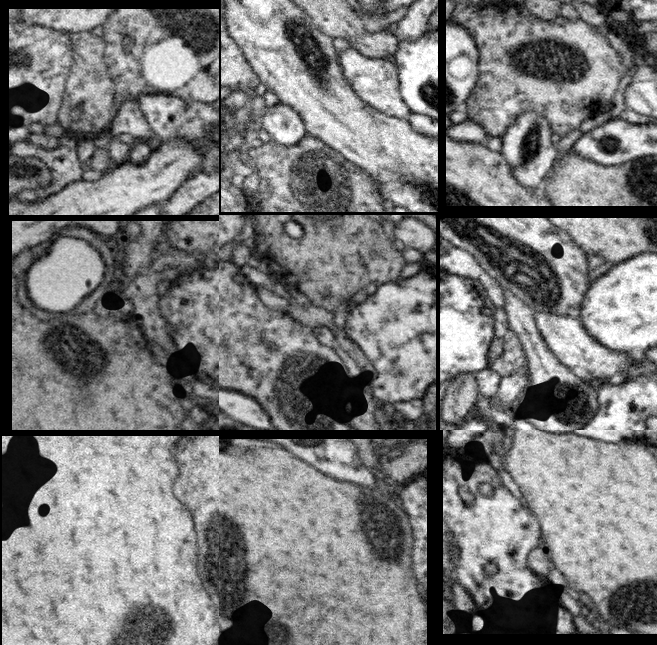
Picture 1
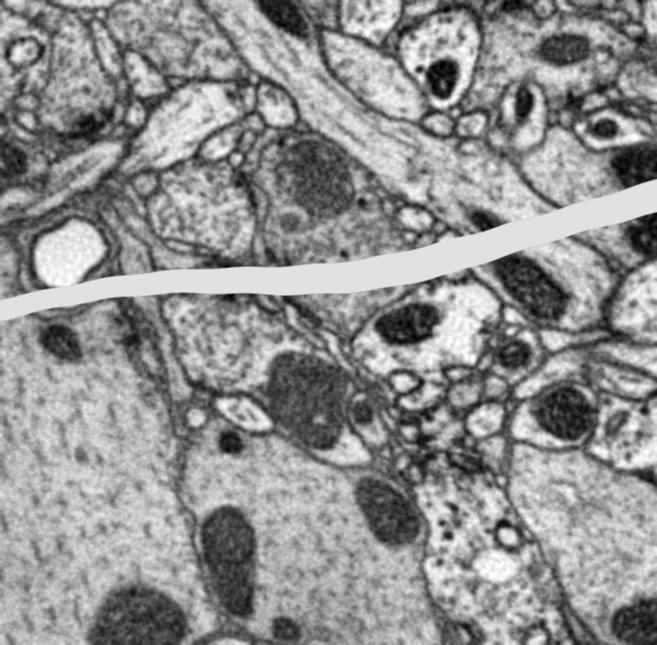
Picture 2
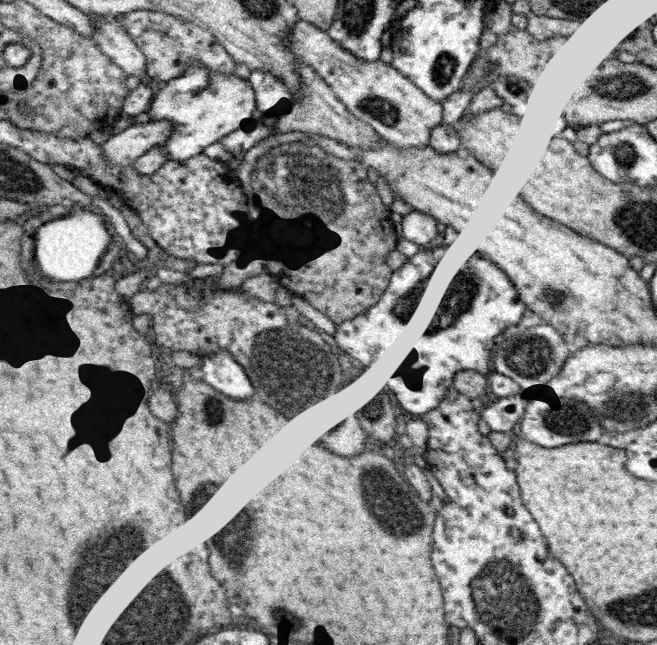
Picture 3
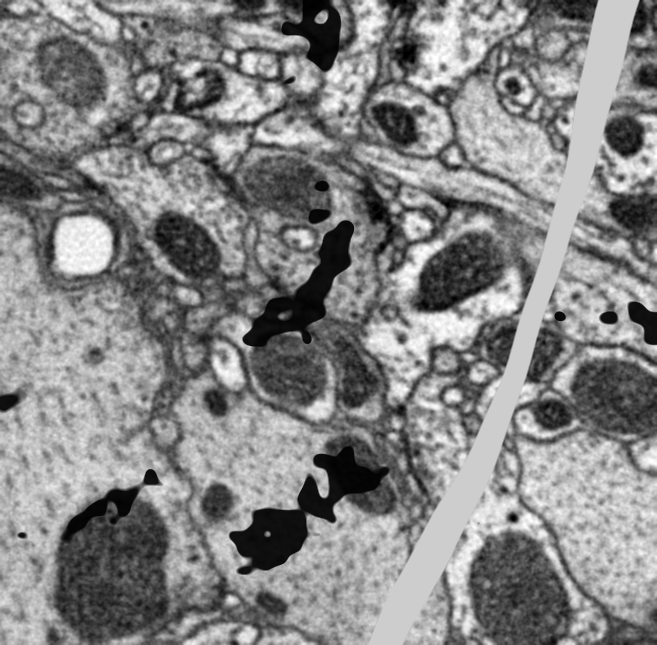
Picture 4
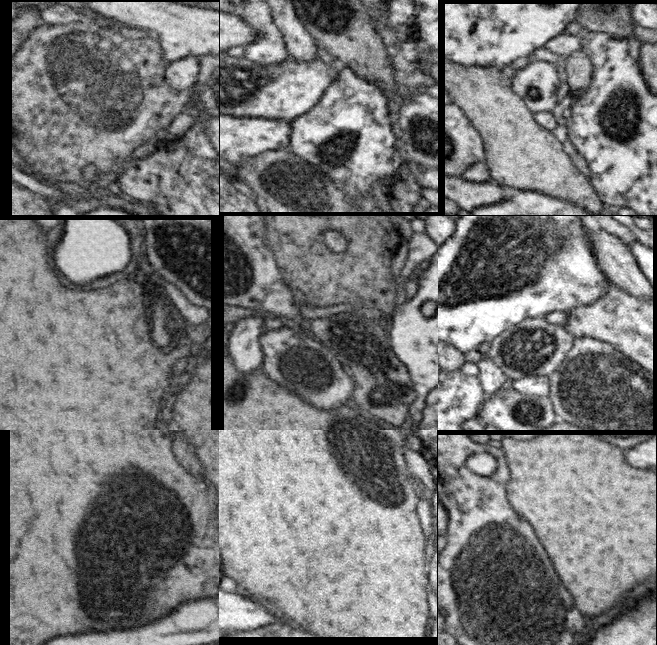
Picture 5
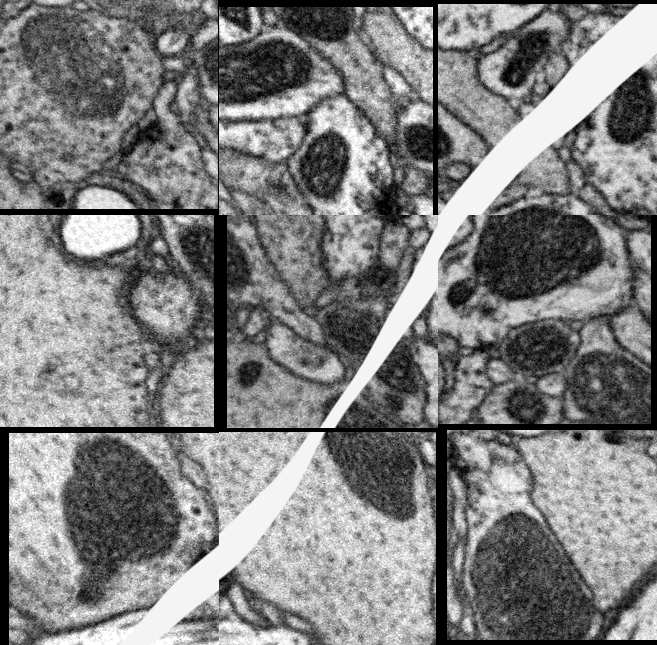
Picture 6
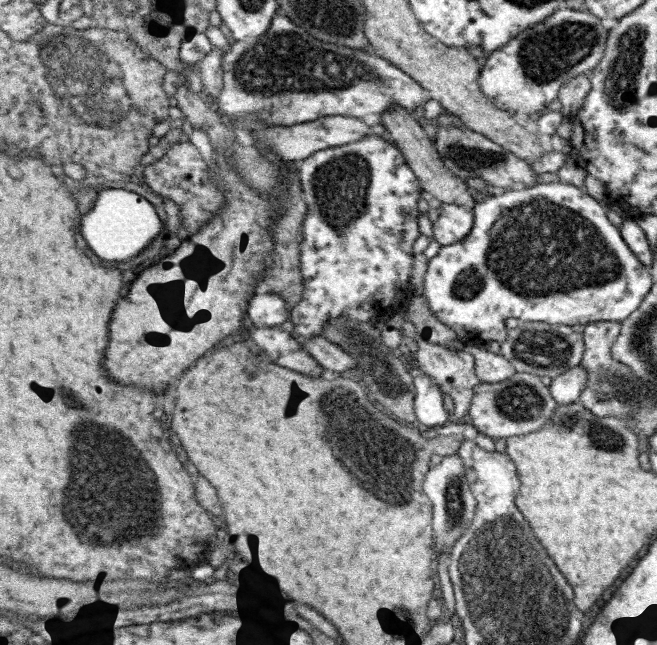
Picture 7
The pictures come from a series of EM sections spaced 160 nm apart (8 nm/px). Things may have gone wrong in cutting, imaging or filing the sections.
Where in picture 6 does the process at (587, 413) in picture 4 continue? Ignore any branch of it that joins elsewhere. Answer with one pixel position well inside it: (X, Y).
(605, 386)

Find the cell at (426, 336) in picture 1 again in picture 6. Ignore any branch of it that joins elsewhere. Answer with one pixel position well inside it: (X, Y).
(545, 253)

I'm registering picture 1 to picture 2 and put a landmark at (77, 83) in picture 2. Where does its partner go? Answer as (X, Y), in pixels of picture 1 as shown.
(87, 104)

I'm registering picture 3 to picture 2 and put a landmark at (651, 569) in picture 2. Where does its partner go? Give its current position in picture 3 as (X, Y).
(651, 558)

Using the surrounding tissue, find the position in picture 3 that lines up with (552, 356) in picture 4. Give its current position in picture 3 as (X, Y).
(557, 364)

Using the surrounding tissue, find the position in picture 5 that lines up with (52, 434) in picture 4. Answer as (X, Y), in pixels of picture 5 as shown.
(76, 438)

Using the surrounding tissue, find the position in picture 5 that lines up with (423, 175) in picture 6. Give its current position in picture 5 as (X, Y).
(449, 182)

